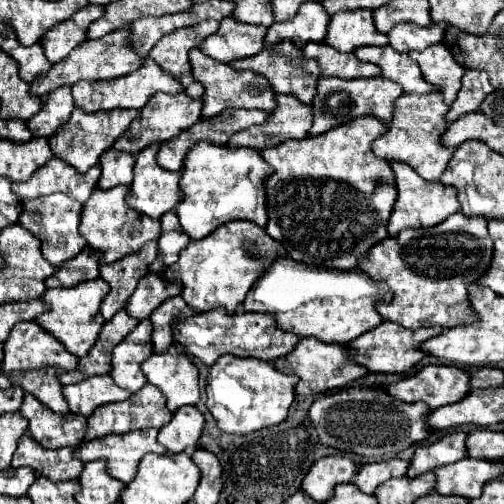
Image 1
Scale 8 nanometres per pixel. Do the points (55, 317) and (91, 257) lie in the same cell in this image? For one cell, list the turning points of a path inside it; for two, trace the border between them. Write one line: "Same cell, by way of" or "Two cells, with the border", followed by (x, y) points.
Two cells, with the border (46, 288), (52, 289), (75, 287), (75, 285), (78, 285), (79, 283), (100, 278)

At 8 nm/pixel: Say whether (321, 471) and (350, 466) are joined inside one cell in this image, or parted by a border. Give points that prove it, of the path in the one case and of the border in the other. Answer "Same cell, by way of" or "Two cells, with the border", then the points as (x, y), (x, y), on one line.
Same cell, by way of (327, 464)

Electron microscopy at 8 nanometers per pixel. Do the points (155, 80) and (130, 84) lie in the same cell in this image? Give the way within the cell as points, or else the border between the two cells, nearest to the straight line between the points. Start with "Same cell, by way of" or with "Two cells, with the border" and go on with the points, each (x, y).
Same cell, by way of (142, 87)

